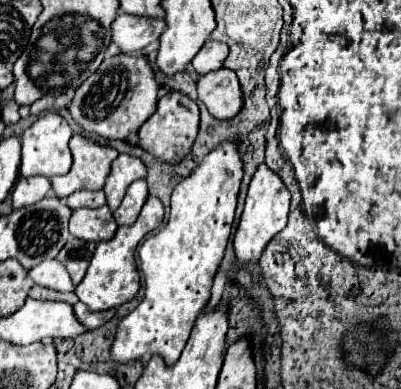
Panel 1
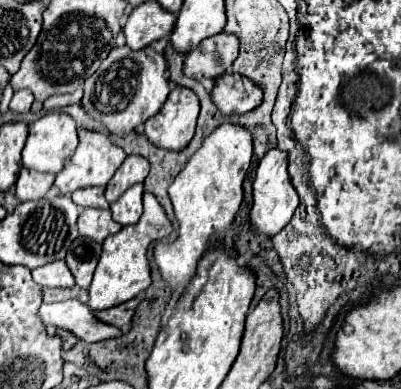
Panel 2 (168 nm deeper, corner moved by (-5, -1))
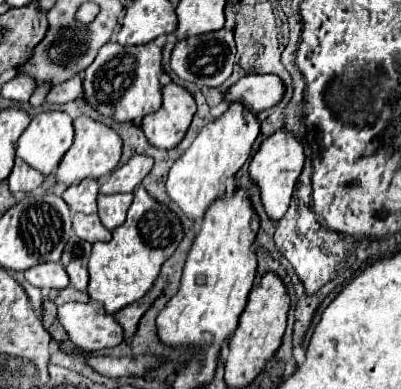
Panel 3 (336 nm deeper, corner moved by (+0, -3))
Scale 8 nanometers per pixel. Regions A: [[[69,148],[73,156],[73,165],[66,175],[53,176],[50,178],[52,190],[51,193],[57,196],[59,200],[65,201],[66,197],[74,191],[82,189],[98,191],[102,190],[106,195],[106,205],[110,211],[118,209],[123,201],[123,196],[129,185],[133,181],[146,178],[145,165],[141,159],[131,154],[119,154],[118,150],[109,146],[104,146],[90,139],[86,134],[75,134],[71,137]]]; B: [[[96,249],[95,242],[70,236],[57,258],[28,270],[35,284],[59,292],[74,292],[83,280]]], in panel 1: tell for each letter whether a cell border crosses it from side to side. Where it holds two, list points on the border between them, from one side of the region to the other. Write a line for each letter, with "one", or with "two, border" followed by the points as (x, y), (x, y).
A: two, border (119, 154), (110, 166), (110, 171), (104, 180), (102, 189)
B: two, border (56, 260), (65, 267), (71, 281), (76, 285)

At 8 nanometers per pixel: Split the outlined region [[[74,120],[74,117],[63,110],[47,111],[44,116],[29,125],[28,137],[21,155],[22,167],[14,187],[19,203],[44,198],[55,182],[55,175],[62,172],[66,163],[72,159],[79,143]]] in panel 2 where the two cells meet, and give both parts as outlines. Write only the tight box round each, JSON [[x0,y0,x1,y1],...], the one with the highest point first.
[[21,110,79,175],[14,167,55,203]]

